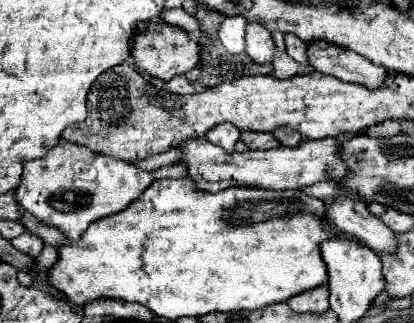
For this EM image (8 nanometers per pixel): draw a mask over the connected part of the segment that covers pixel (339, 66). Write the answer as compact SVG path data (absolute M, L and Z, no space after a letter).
M310 42L308 58L310 66L320 74L330 74L342 82L360 84L368 90L384 88L386 78L390 76L386 68L372 64L368 58L328 42Z

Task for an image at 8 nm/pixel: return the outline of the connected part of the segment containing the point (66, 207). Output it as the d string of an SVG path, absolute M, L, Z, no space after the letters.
M60 140L56 148L52 148L44 158L28 160L24 164L22 182L16 188L16 200L42 224L60 230L68 240L78 240L80 234L88 228L88 224L124 210L154 180L186 176L188 168L182 162L146 172L128 162L100 156L100 152L92 152L90 148Z

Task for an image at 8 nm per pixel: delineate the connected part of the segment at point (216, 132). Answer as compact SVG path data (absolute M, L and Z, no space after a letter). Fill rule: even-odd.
M220 124L218 128L212 128L206 136L208 142L224 148L228 154L232 154L234 150L234 144L240 140L240 130L232 124Z

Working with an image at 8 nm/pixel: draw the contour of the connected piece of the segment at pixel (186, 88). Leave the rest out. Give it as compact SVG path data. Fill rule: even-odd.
M174 76L172 80L168 82L162 82L162 80L152 80L152 86L158 86L158 88L164 88L166 92L172 92L172 94L194 94L194 86L188 84L186 76Z

